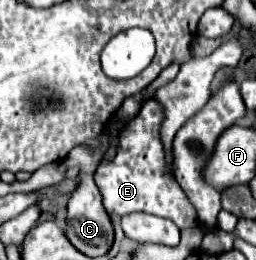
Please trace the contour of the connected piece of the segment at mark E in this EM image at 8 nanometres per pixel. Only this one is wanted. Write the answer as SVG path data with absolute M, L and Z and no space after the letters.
M156 98L146 100L140 114L122 128L122 134L118 134L116 156L112 160L102 160L94 174L94 180L102 192L104 208L110 214L124 216L130 212L148 212L172 220L178 228L190 228L198 224L196 210L168 170L164 156L166 152L160 138L162 122L164 108L160 102L156 102Z

